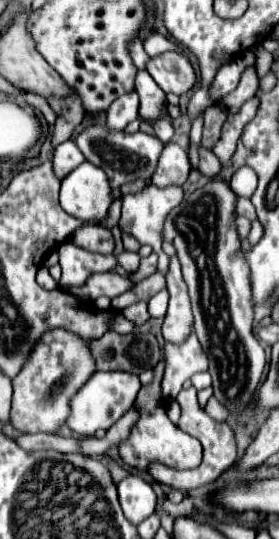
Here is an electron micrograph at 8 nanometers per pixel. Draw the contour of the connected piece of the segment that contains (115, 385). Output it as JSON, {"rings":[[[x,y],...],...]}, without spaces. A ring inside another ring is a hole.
{"rings":[[[95,372],[95,376],[91,376],[91,380],[73,396],[67,426],[81,436],[93,436],[99,428],[111,428],[133,406],[139,388],[139,376],[125,372]]]}

